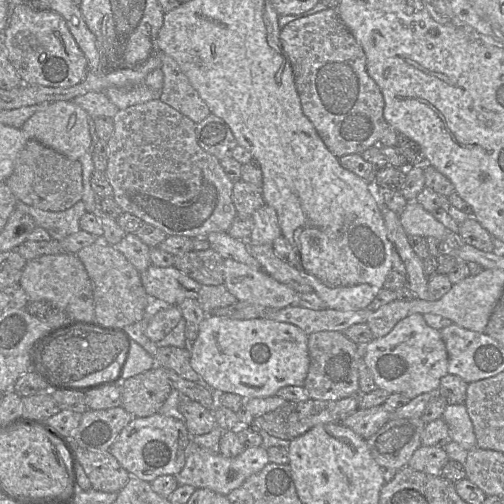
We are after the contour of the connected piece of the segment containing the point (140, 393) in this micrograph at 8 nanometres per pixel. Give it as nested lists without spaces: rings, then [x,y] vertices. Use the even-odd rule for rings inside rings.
[[[161,366],[123,379],[121,387],[121,406],[132,417],[147,417],[159,413],[169,396],[172,385]]]

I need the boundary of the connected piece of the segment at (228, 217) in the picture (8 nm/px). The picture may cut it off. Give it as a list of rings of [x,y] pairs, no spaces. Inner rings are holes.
[[[160,99],[150,100],[144,103],[129,106],[118,110],[113,117],[113,133],[108,140],[108,162],[105,169],[105,176],[108,179],[112,190],[113,199],[121,207],[123,212],[130,213],[143,222],[162,230],[167,236],[186,236],[189,238],[205,238],[213,232],[227,232],[237,215],[232,200],[233,181],[228,178],[219,160],[204,151],[198,144],[196,138],[196,123],[183,115]]]

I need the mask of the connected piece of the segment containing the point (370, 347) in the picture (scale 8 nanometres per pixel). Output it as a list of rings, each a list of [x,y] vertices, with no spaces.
[[[422,314],[400,320],[384,337],[365,346],[364,361],[378,388],[413,399],[423,393],[437,393],[442,377],[448,374],[449,357],[439,330],[430,327]]]

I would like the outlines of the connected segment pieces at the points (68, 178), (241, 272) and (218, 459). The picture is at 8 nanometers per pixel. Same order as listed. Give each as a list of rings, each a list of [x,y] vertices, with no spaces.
[[[28,139],[5,183],[18,201],[45,211],[63,211],[82,199],[82,164],[79,160],[70,159],[35,139]]]
[[[233,259],[223,260],[223,281],[238,301],[281,309],[297,303],[298,293],[261,268],[252,268]]]
[[[190,439],[190,443],[187,446],[187,457],[185,465],[183,469],[177,475],[175,475],[175,478],[179,485],[190,485],[196,489],[206,488],[227,496],[232,490],[240,487],[248,477],[259,472],[268,463],[269,458],[267,454],[267,449],[262,446],[245,448],[244,451],[238,456],[233,458],[227,458],[222,456],[220,453],[214,453],[209,451],[208,449],[196,445]]]

